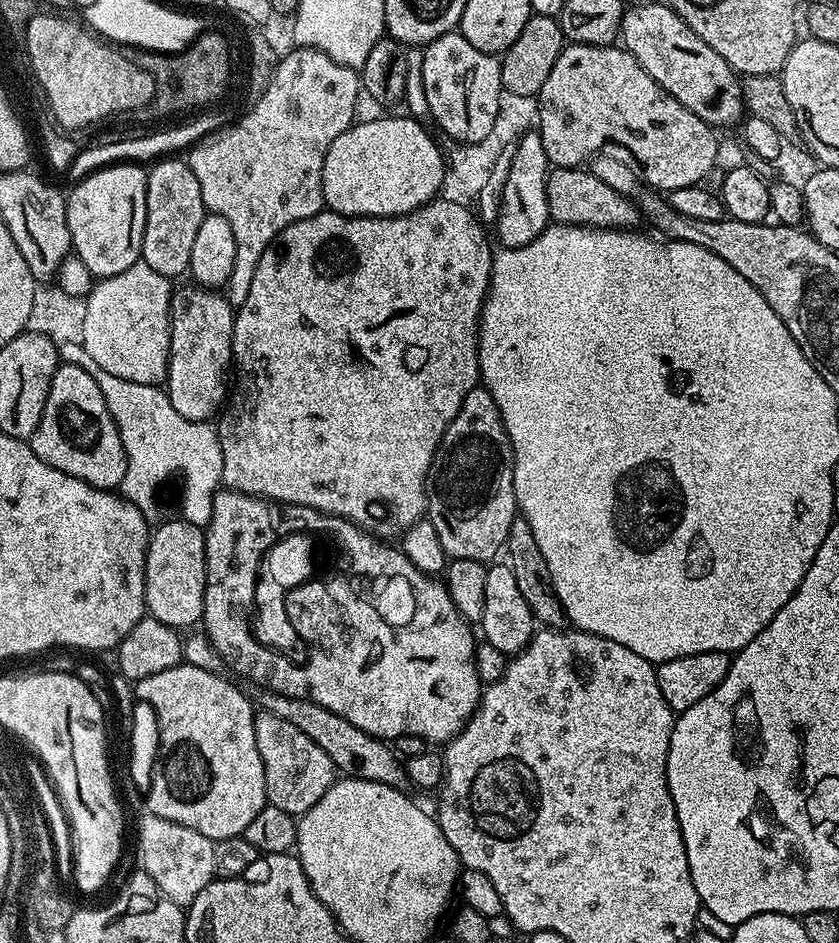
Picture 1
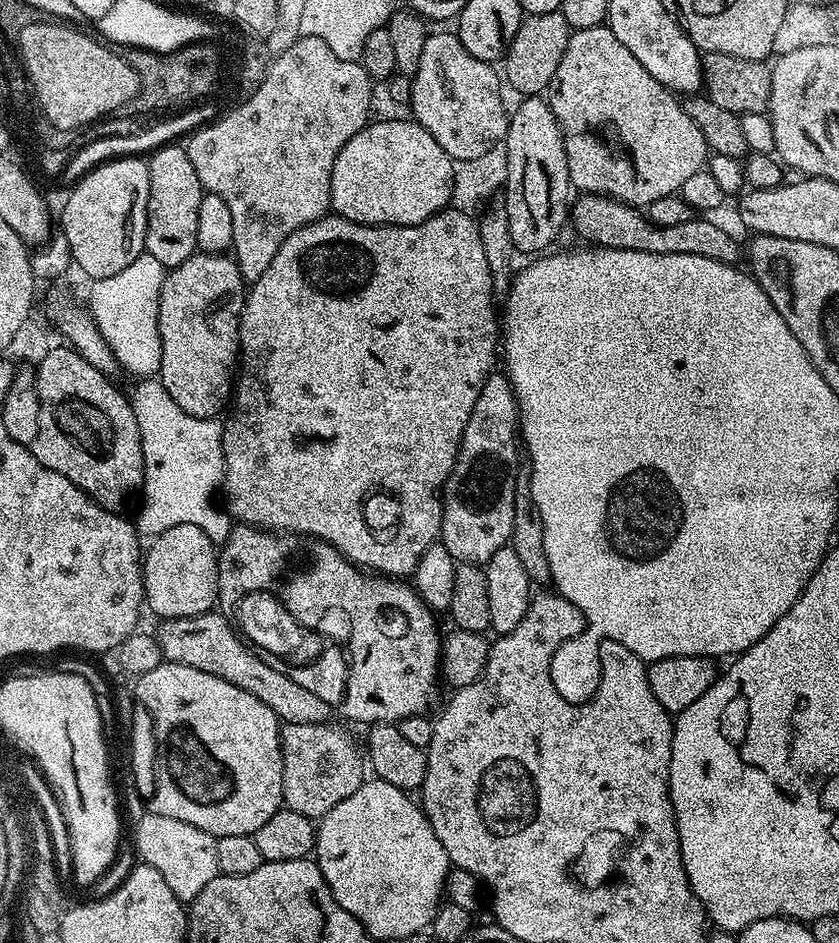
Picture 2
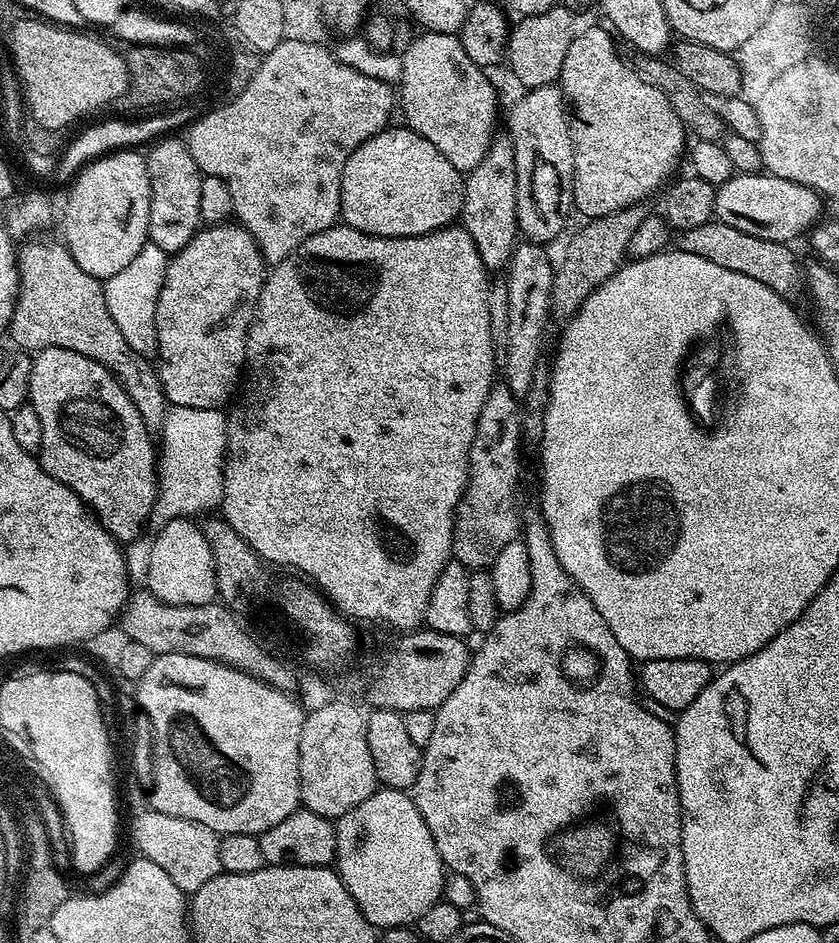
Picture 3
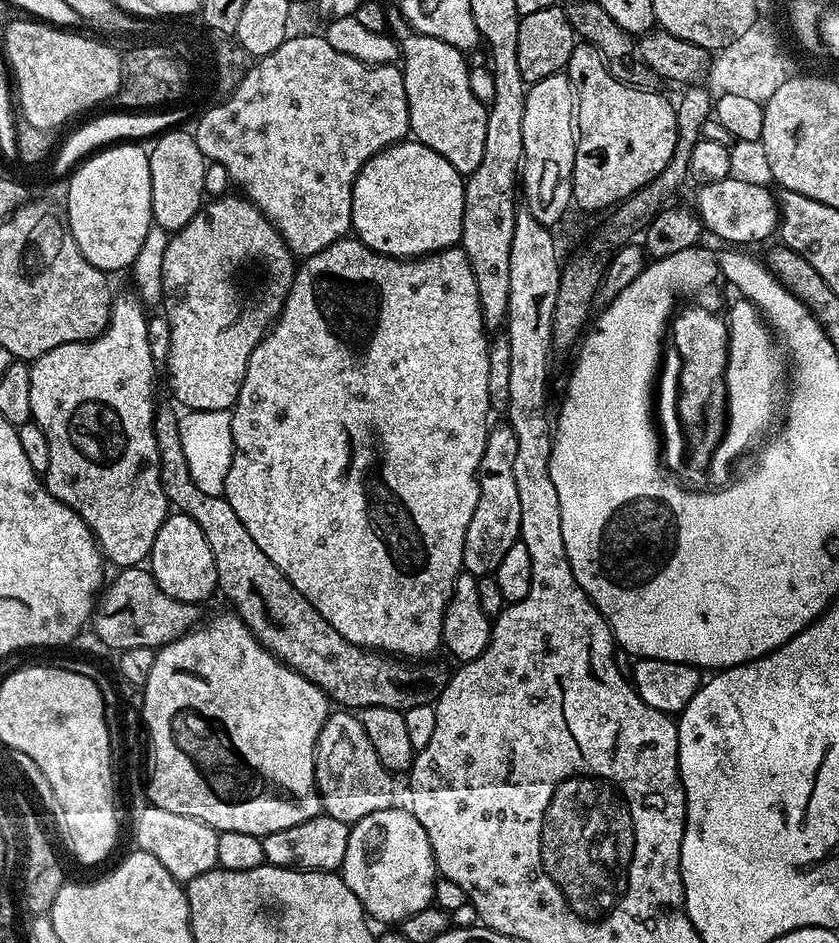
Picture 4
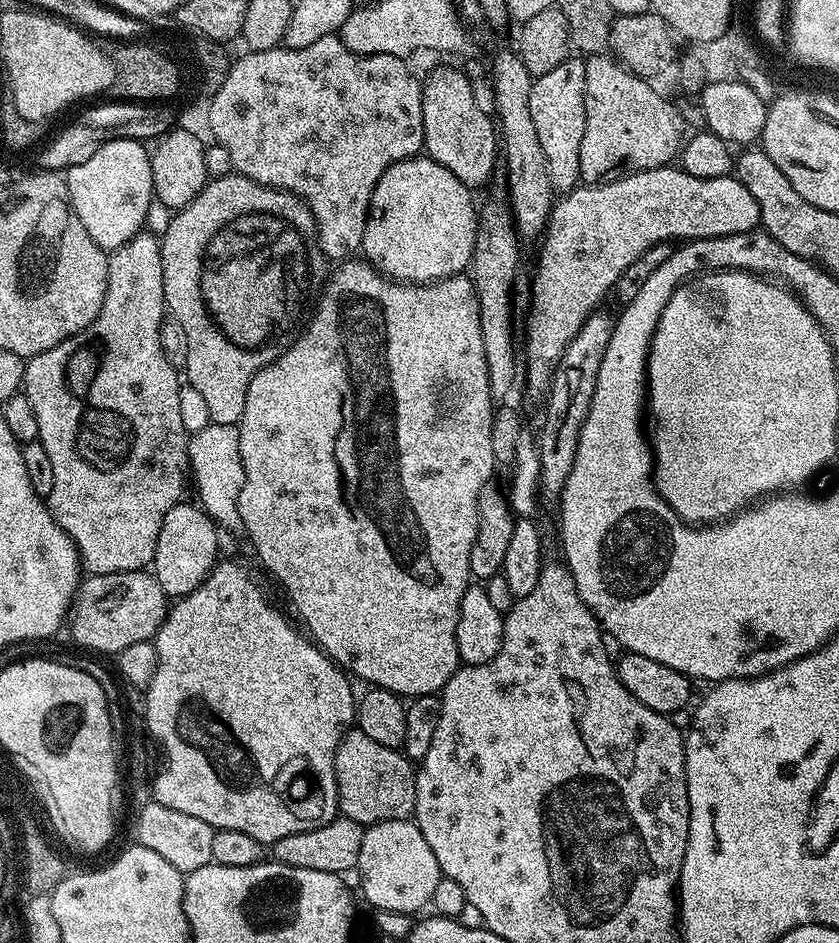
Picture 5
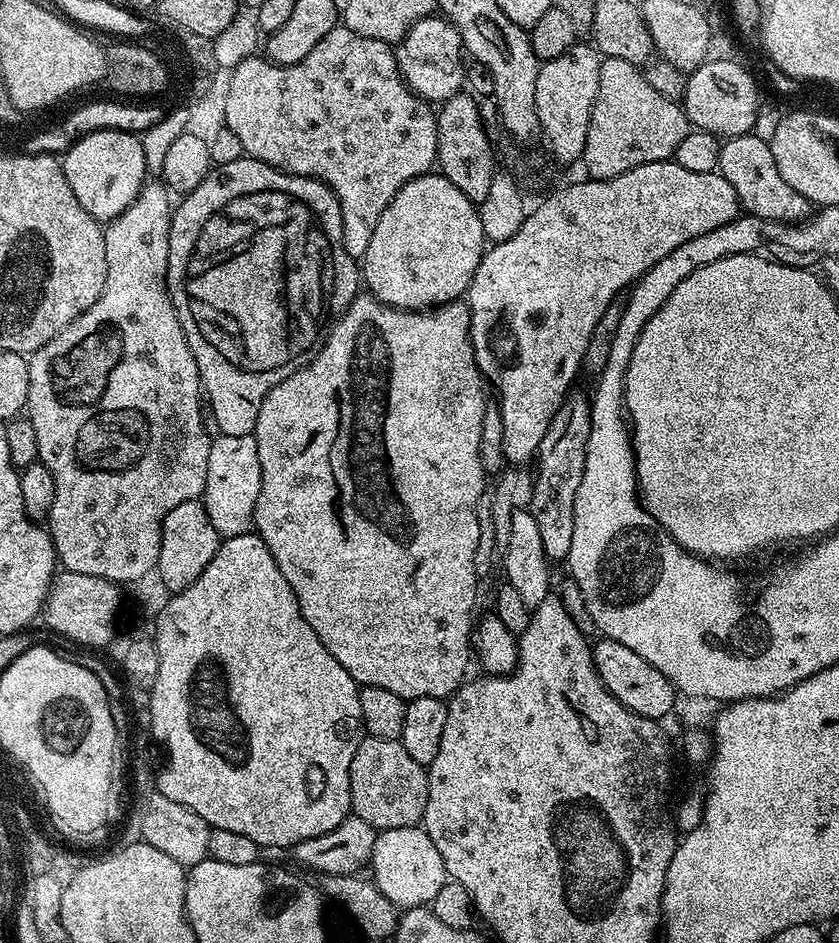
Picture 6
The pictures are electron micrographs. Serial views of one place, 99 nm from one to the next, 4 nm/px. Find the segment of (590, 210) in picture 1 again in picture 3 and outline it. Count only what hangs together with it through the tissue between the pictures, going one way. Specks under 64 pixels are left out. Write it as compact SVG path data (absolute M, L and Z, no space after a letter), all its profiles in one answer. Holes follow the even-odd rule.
M717 219L683 231L677 244L679 251L696 254L708 262L717 263L724 272L744 273L747 277L755 278L763 285L770 286L784 299L793 299L793 295L803 287L802 268L798 266L795 254L787 243L770 242L769 239L755 238L745 234L734 226L728 226Z

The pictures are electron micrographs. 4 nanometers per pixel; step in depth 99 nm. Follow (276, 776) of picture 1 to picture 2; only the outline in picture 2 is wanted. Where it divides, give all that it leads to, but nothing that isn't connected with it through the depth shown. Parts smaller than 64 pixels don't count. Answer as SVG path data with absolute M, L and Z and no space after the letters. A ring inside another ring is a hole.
M335 723L327 724L284 724L280 730L280 749L282 750L282 794L283 807L294 810L298 814L306 814L319 818L334 810L342 798L350 798L354 790L363 786L366 779L366 760L362 748L352 741L348 732L335 728Z

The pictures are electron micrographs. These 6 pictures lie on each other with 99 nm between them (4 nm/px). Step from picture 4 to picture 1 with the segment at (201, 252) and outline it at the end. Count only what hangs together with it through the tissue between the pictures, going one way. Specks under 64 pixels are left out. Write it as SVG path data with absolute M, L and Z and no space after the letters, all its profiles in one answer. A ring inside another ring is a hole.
M177 287L172 293L166 391L170 406L182 418L208 422L221 411L230 392L234 309L223 291L191 287Z

